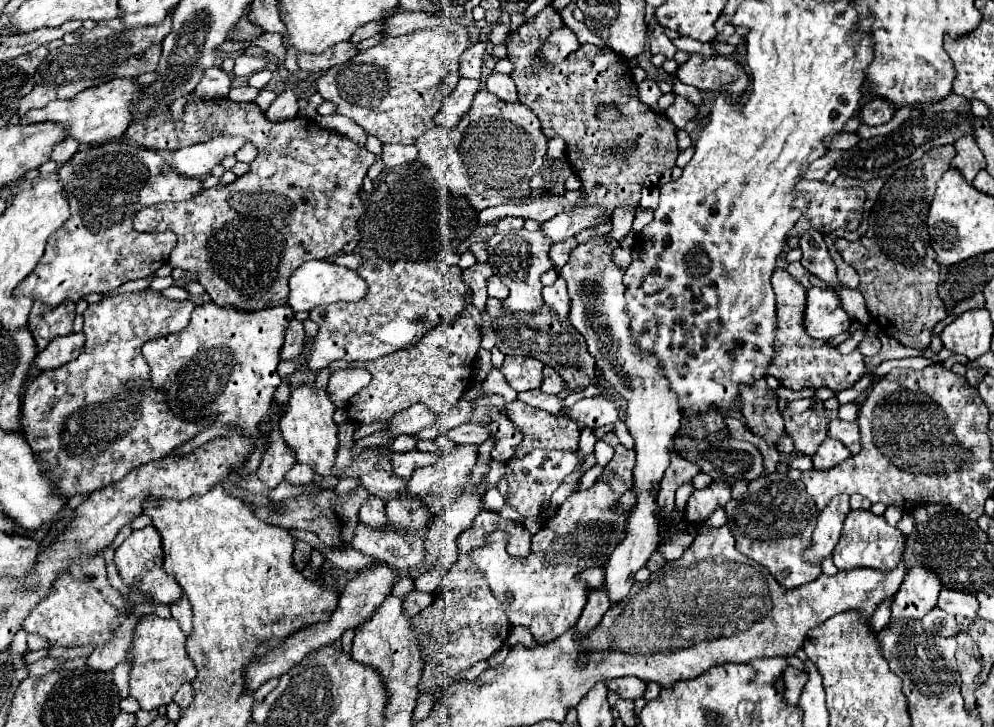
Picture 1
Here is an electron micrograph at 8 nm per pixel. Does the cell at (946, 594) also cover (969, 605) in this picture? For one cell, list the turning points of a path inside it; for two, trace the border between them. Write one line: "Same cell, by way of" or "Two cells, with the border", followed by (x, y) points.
Same cell, by way of (957, 600)

